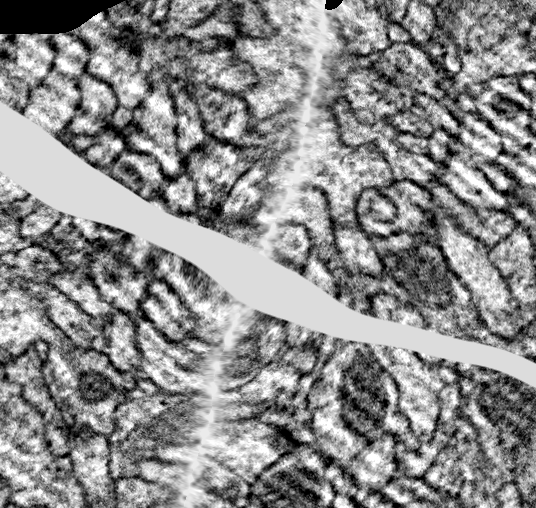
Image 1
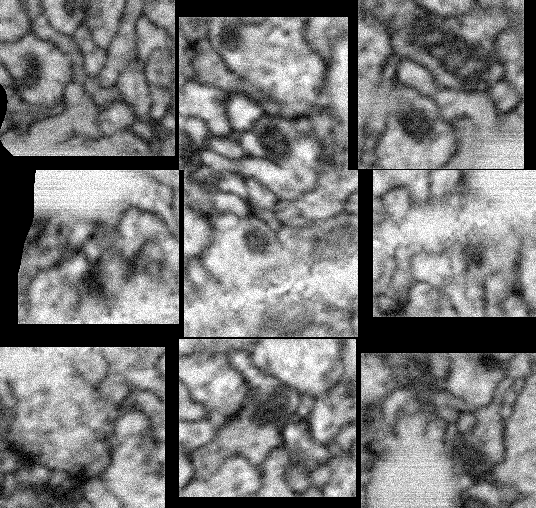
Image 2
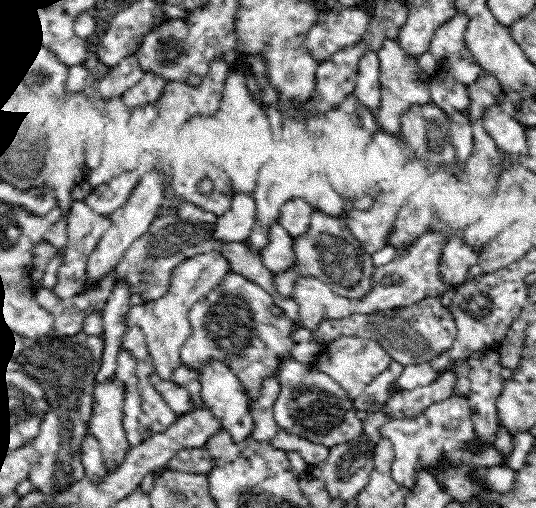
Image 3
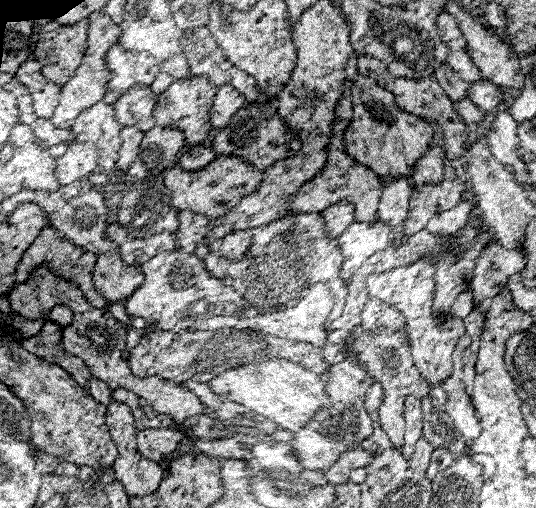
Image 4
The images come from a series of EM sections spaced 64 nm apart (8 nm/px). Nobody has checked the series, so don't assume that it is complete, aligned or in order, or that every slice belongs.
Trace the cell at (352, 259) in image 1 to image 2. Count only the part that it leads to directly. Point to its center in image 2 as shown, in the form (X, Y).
(442, 176)

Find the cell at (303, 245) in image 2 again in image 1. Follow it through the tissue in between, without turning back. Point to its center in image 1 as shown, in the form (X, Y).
(242, 351)

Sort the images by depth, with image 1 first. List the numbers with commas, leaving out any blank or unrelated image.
1, 3, 4, 2

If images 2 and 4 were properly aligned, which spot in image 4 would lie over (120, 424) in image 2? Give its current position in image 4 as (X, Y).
(116, 418)

